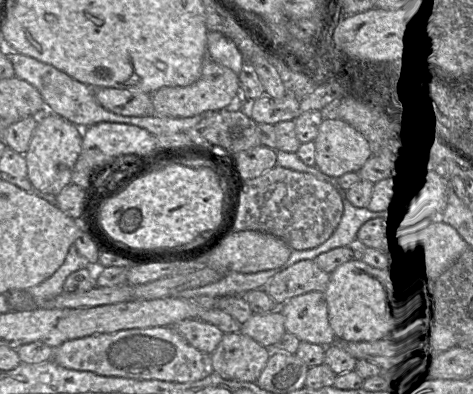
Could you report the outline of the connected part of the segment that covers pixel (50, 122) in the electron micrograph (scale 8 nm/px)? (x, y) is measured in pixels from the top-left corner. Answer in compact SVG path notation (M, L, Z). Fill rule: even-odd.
M45 112L38 117L29 148L24 154L27 178L35 189L57 196L65 186L72 183L73 168L81 151L82 128L58 115Z

